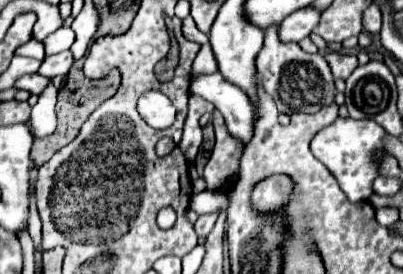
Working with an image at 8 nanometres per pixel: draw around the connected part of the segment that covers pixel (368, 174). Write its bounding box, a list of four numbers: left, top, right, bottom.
[311,117,387,203]

